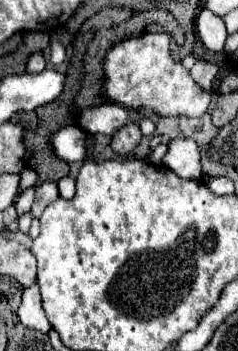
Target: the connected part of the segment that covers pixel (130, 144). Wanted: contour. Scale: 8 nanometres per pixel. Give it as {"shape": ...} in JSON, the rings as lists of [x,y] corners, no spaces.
{"shape":[[[128,123],[128,125],[124,125],[118,133],[114,133],[110,147],[112,147],[118,155],[132,155],[134,149],[138,147],[140,139],[142,139],[140,127],[138,127],[136,123]]]}

